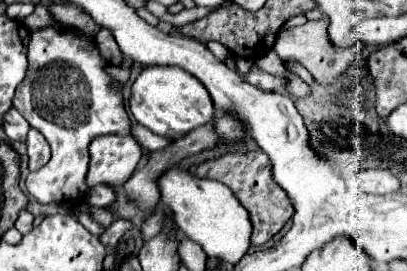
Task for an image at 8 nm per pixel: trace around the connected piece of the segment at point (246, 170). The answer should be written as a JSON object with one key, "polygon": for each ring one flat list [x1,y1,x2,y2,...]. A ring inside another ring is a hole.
{"polygon":[[248,150,248,152,228,152,220,158,206,160,200,164,190,166,190,172,198,178,212,178,222,184,226,184,238,202,248,210,250,222,252,222,252,246,262,246,268,240,272,240,274,234,278,234,284,224,292,218,294,206,288,200,286,192,272,180,272,166,262,150]]}

